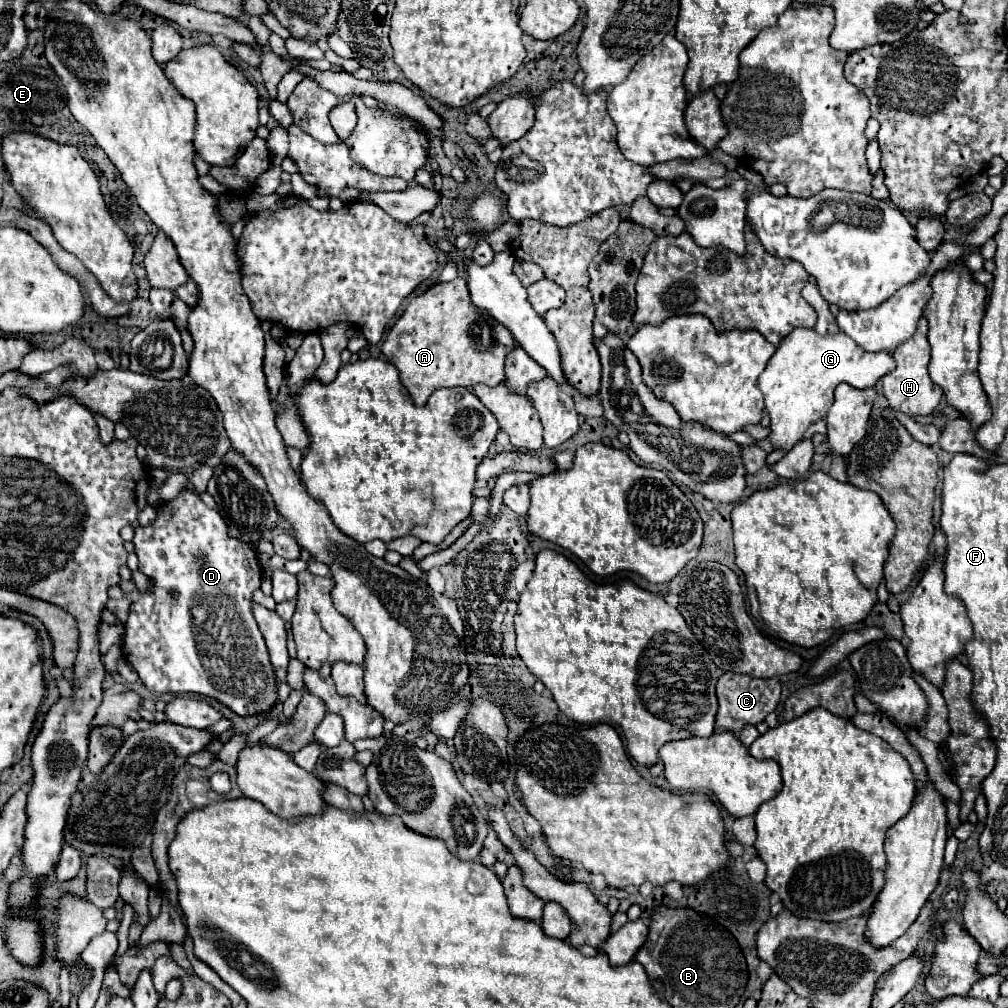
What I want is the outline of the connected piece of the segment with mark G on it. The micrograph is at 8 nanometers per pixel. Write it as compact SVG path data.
M794 329L780 341L774 357L758 377L758 387L764 393L766 413L770 417L770 435L766 439L772 443L774 451L788 451L802 441L812 423L826 419L834 403L834 389L840 383L850 383L858 389L874 387L892 369L894 361L890 353L868 353L846 333L818 335L814 329Z

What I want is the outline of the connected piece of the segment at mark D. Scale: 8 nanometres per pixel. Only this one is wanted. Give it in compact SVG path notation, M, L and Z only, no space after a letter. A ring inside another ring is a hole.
M186 491L180 497L168 501L168 507L164 509L164 513L158 513L158 519L154 521L154 525L152 527L144 527L144 529L138 527L132 541L136 545L136 555L140 559L140 571L146 573L148 577L152 577L152 581L154 581L152 593L142 593L142 597L132 603L130 617L126 621L124 643L122 643L124 657L136 669L136 673L140 675L140 681L154 693L172 693L172 695L198 693L198 695L204 695L204 697L218 699L220 703L224 703L226 707L230 707L234 713L238 713L242 717L270 711L270 707L276 703L276 677L274 677L274 669L272 669L272 665L268 661L268 651L266 651L262 633L258 631L258 625L256 625L254 615L252 615L252 595L260 589L260 581L262 581L262 567L260 567L260 559L258 559L256 547L254 545L246 545L238 537L230 537L228 525L224 523L220 513L210 509L192 491ZM172 591L176 591L178 597L172 597Z

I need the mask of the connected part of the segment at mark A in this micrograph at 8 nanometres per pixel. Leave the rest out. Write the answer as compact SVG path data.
M456 277L454 281L436 283L428 287L422 295L418 295L408 303L402 317L388 331L382 343L382 353L392 365L396 365L396 369L400 369L402 385L408 389L412 401L416 405L424 405L426 399L436 389L442 389L442 387L470 389L476 383L498 385L500 381L504 381L504 357L508 355L508 349L512 349L512 345L514 345L514 337L508 333L508 329L496 323L494 317L484 309L478 309L476 305L472 305L466 279Z

